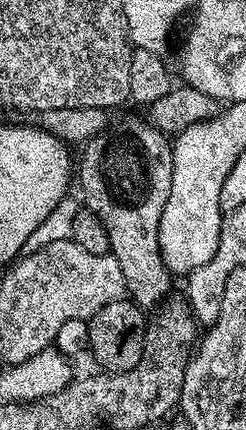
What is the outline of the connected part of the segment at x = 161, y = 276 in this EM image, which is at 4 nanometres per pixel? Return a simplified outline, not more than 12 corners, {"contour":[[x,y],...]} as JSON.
{"contour":[[141,120],[84,145],[84,207],[133,303],[171,292],[159,218],[173,146]]}

